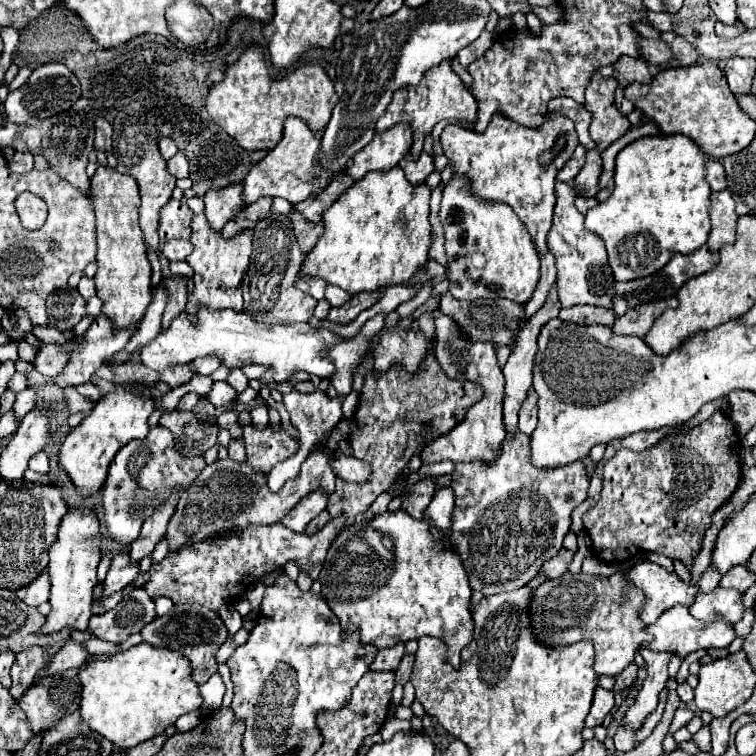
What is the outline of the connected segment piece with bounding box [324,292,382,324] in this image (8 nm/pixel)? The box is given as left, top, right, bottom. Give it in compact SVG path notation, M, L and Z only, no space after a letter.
M368 292L356 294L356 296L352 296L346 304L342 304L342 306L338 306L338 308L330 308L330 312L328 312L328 316L326 316L324 320L332 322L332 324L348 324L348 322L352 322L362 310L374 306L380 298L382 298L382 292L380 292L380 294L368 294Z

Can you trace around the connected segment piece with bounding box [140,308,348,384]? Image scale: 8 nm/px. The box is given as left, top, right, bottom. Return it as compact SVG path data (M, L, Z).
M202 308L198 312L198 324L192 324L188 314L180 314L178 318L172 320L166 332L156 336L156 340L152 340L140 350L140 358L144 366L156 372L166 370L168 366L188 364L196 358L216 356L222 360L226 368L244 368L250 364L268 366L268 370L272 370L272 380L278 384L288 382L296 372L308 372L322 380L328 380L336 372L336 366L322 352L326 352L328 348L332 348L336 342L342 342L342 340L348 340L348 338L342 338L326 328L310 326L308 322L290 324L290 326L264 324L264 322L252 320L248 314L238 314L232 310L212 312L212 310Z

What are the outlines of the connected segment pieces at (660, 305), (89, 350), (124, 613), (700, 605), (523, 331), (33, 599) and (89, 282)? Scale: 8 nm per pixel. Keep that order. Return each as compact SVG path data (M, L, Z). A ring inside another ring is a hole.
M660 300L660 302L650 302L642 304L636 310L628 310L628 314L618 316L612 330L622 336L644 336L654 320L670 306L670 300Z
M100 314L84 334L84 344L76 344L70 352L68 364L64 366L62 374L54 378L54 384L60 388L68 388L88 382L98 368L106 366L108 358L124 350L136 328L138 326L114 332L112 322Z
M136 588L126 594L114 610L108 610L102 616L92 616L88 622L88 632L104 642L120 644L130 634L140 632L154 618L152 598L144 588Z
M718 586L710 594L698 594L696 602L690 606L690 614L702 622L712 622L718 616L724 616L726 622L736 624L738 620L742 620L742 614L744 614L742 594L736 590L724 590Z
M552 284L552 290L548 292L548 298L544 302L544 306L532 314L532 318L528 322L524 322L524 326L518 332L518 342L506 362L506 366L502 368L504 378L506 378L506 396L504 396L504 428L506 432L516 432L518 426L518 410L528 394L528 390L532 388L532 366L534 366L534 356L536 356L536 338L540 334L540 328L544 326L544 322L550 322L552 318L556 318L560 312L560 300L556 294L556 284Z
M42 572L30 586L22 588L16 592L16 596L24 602L28 602L28 606L40 606L42 602L48 600L48 590L50 590L50 582L48 582L48 574Z
M85 276L82 277L77 289L85 300L90 299L96 294L94 279Z

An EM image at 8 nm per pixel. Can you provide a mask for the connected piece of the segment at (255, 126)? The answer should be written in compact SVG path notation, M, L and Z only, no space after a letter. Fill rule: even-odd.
M250 46L242 56L240 60L236 60L224 74L224 80L220 84L214 84L208 92L208 98L206 98L206 108L208 108L208 114L212 116L212 120L228 134L232 136L244 150L272 150L278 140L282 138L282 132L284 132L284 120L288 116L298 116L302 118L310 130L314 134L322 132L324 126L328 124L330 116L332 116L332 108L336 106L338 102L338 96L336 96L336 90L334 90L334 84L330 82L328 74L324 72L322 66L318 64L306 64L306 68L296 68L294 72L278 78L270 72L268 64L264 62L264 56L262 56L262 48L260 46Z

